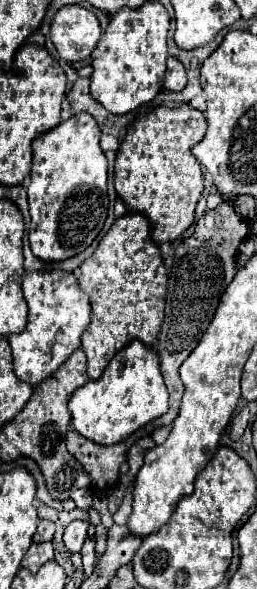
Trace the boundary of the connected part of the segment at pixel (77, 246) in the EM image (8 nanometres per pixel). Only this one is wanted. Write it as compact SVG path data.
M74 115L32 141L32 175L28 185L32 253L42 261L64 261L82 253L100 235L106 213L106 155L98 145L98 123L90 115Z

